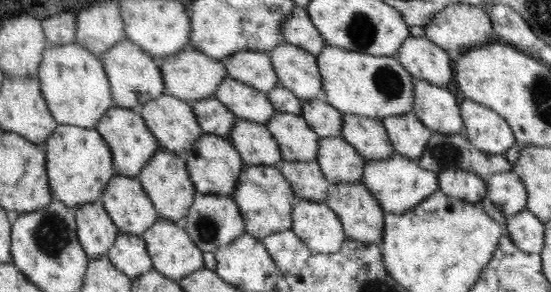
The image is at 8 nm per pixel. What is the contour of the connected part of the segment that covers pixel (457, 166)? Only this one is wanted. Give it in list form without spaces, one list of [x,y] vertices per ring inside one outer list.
[[[433,130],[431,131],[431,137],[429,137],[429,143],[425,146],[423,155],[416,161],[419,167],[433,171],[435,176],[437,176],[437,182],[439,182],[439,173],[443,173],[443,171],[470,171],[477,174],[481,179],[486,180],[495,173],[513,170],[513,164],[509,163],[504,154],[491,155],[477,149],[468,141],[465,134],[445,136]]]

